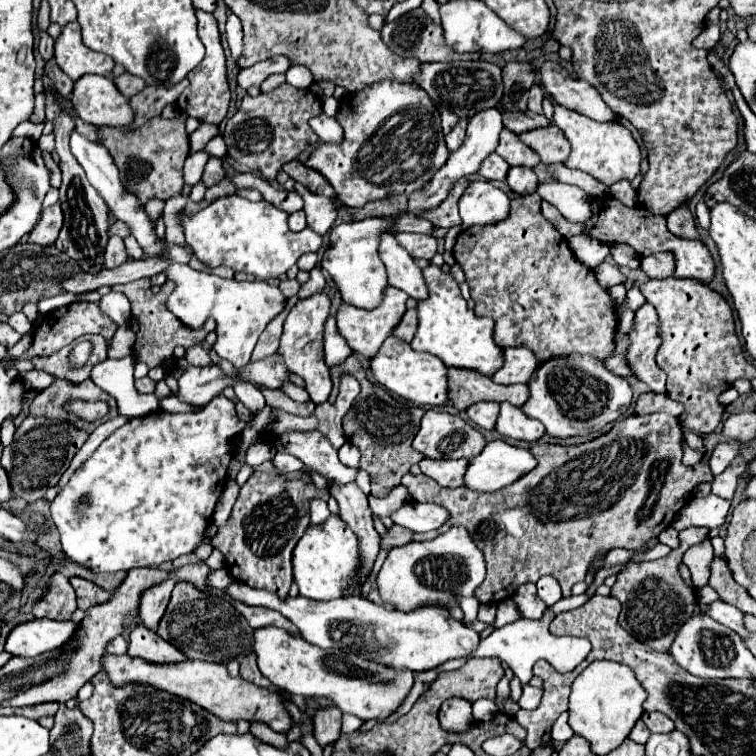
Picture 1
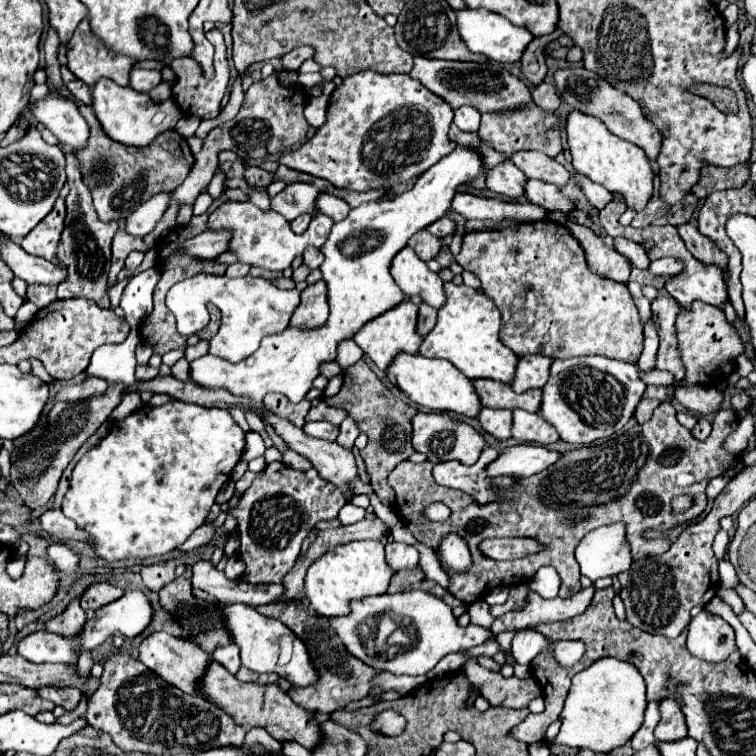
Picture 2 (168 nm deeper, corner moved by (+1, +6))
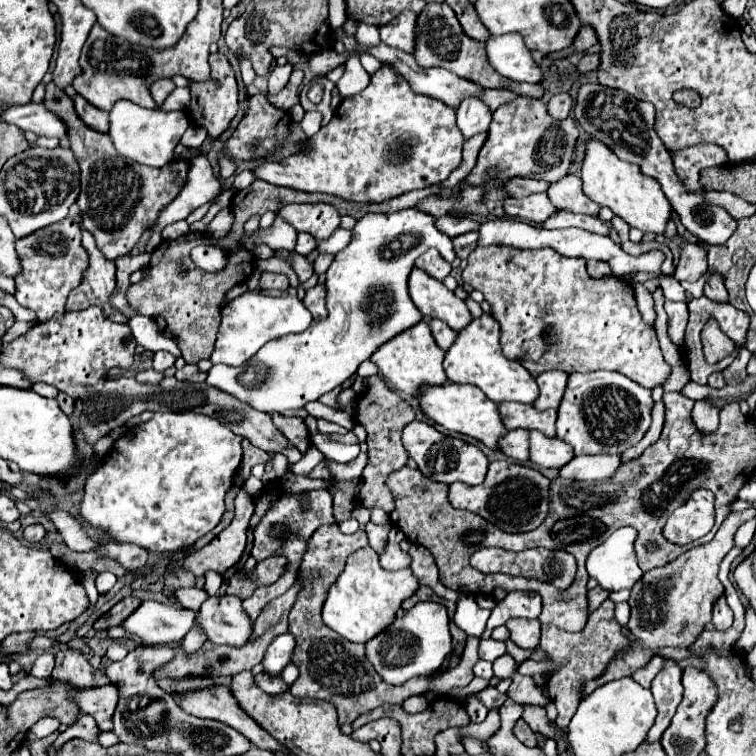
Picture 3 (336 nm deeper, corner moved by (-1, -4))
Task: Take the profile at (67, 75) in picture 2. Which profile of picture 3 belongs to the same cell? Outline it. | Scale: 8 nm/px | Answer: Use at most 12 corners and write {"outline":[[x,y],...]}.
{"outline":[[75,97],[75,111],[87,127],[109,133],[109,113]]}

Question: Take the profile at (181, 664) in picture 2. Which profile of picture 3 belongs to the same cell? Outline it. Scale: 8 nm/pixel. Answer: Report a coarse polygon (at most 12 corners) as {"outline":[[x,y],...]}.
{"outline":[[223,685],[177,695],[195,717],[237,729],[259,749],[289,753]]}

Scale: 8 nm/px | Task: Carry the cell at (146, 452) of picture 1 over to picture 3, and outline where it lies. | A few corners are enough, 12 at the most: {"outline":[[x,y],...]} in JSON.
{"outline":[[155,413],[87,479],[81,519],[147,551],[217,527],[241,439]]}

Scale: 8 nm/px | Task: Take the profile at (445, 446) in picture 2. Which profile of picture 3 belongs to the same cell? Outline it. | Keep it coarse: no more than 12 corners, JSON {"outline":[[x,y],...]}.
{"outline":[[413,421],[409,457],[429,479],[481,485],[487,457],[463,439]]}

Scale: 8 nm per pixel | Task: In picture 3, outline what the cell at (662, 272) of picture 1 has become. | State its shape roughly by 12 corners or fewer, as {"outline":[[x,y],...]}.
{"outline":[[681,247],[677,281],[697,281],[707,271],[707,247]]}

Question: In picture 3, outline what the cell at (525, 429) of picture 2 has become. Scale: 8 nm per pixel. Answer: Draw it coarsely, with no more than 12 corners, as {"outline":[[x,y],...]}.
{"outline":[[531,431],[531,461],[561,471],[575,451]]}

